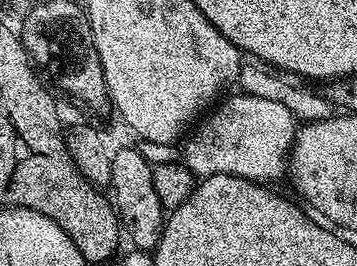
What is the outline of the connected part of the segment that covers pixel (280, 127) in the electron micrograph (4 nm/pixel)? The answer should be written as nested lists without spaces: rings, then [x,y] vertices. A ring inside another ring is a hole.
[[[242,91],[237,95],[227,98],[225,102],[222,100],[184,138],[183,163],[198,179],[211,175],[235,175],[248,181],[273,183],[269,181],[286,176],[289,151],[297,138],[299,121],[283,103],[274,99],[263,99]]]

